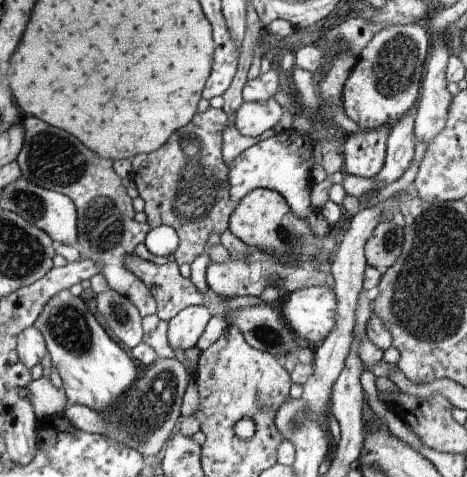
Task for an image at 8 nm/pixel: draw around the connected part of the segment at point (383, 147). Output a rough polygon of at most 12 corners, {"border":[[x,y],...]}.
{"border":[[388,125],[350,134],[348,175],[372,179],[384,166]]}

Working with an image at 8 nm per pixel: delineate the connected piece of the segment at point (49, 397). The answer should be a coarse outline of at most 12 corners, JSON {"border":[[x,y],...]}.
{"border":[[43,376],[28,384],[39,419],[60,414],[67,396]]}

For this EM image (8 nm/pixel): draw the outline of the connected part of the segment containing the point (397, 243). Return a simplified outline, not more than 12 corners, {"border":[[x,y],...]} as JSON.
{"border":[[380,222],[365,246],[367,264],[381,273],[402,254],[403,227]]}

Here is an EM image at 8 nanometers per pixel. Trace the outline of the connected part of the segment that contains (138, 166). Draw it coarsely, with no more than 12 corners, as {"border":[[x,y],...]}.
{"border":[[210,107],[132,160],[151,228],[192,264],[229,229],[228,116]]}

